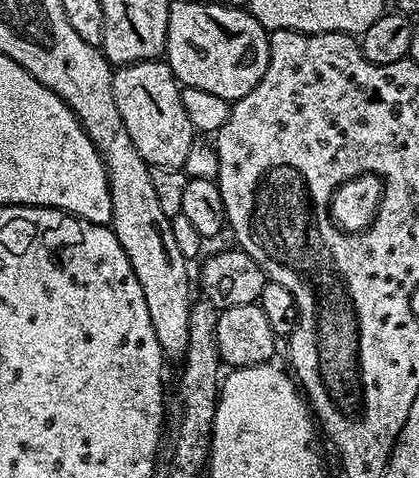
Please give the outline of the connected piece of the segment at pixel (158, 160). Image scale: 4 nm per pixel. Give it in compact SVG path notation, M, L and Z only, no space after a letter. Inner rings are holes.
M157 58L119 66L114 71L112 97L116 109L120 109L120 121L124 121L124 129L128 129L130 143L136 145L136 153L140 153L150 167L187 166L196 132L192 121L188 121L188 113L184 113L182 87L169 63Z

